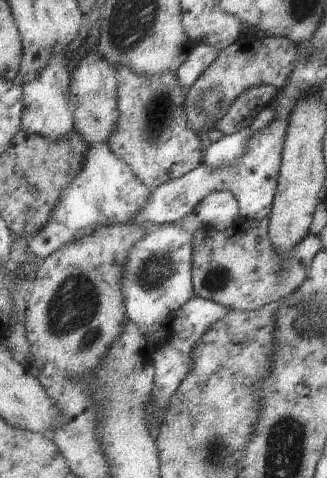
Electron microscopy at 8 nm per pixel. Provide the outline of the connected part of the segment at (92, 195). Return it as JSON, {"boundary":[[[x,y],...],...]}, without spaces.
{"boundary":[[[106,143],[89,147],[82,169],[72,185],[62,193],[62,198],[44,229],[36,237],[22,237],[26,241],[26,249],[34,253],[39,262],[48,259],[62,247],[92,235],[100,227],[132,224],[132,219],[138,217],[138,213],[152,199],[152,190],[138,180],[133,168],[116,156]]]}

